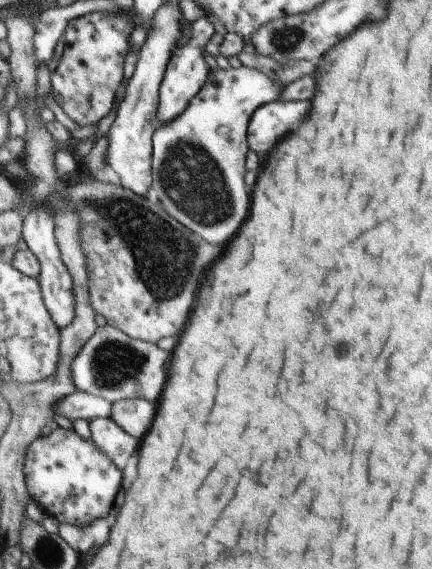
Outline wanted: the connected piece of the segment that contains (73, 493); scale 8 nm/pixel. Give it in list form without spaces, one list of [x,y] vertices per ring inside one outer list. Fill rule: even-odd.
[[[59,427],[48,435],[40,435],[30,446],[27,454],[27,485],[32,498],[36,499],[61,524],[70,523],[86,527],[92,525],[96,518],[106,516],[106,512],[114,506],[116,498],[124,488],[124,472],[114,464],[94,440],[84,440],[75,430]]]

